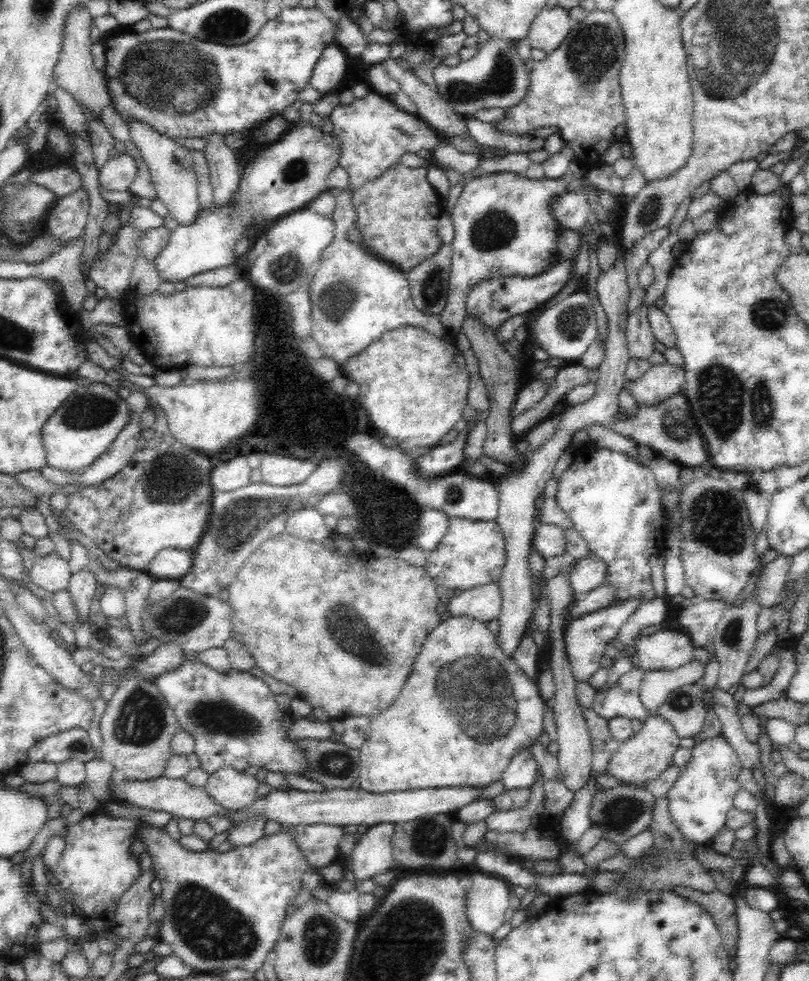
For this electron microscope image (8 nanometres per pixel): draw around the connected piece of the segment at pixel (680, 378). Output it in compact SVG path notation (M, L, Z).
M668 361L651 366L646 372L629 381L624 378L626 389L639 404L658 404L672 394L680 394L685 386L685 367L670 365Z

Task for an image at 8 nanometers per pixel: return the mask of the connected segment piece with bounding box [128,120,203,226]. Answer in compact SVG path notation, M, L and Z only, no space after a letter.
M130 120L128 129L130 138L135 142L149 168L157 198L168 207L169 215L179 224L192 224L203 205L197 195L197 176L190 149L178 145L176 141L156 132L149 124L139 120Z

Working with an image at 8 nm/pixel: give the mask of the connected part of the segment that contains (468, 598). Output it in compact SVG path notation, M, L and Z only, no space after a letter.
M497 581L462 590L459 596L451 595L447 610L451 616L471 616L488 623L500 616L501 602L501 589Z

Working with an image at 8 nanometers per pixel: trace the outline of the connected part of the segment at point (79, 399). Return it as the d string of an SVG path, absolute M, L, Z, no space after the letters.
M109 381L92 382L90 386L78 386L43 426L42 438L47 464L58 470L76 474L103 455L116 440L118 433L130 418L126 400L112 390Z

